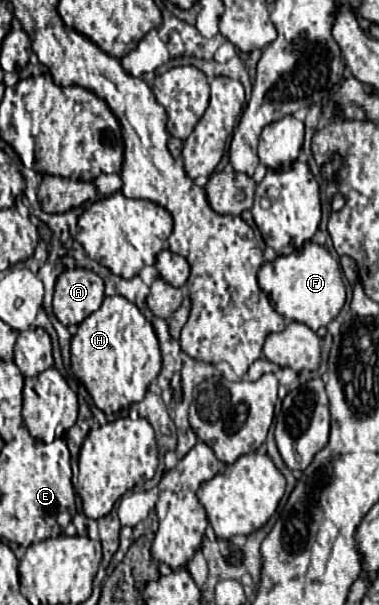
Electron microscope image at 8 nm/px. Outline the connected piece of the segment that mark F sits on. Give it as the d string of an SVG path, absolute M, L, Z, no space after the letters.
M306 241L300 251L280 255L274 261L266 261L258 271L258 285L268 293L274 309L288 321L302 321L310 329L318 331L328 325L342 309L346 301L346 287L342 283L342 267L328 253L326 247Z

